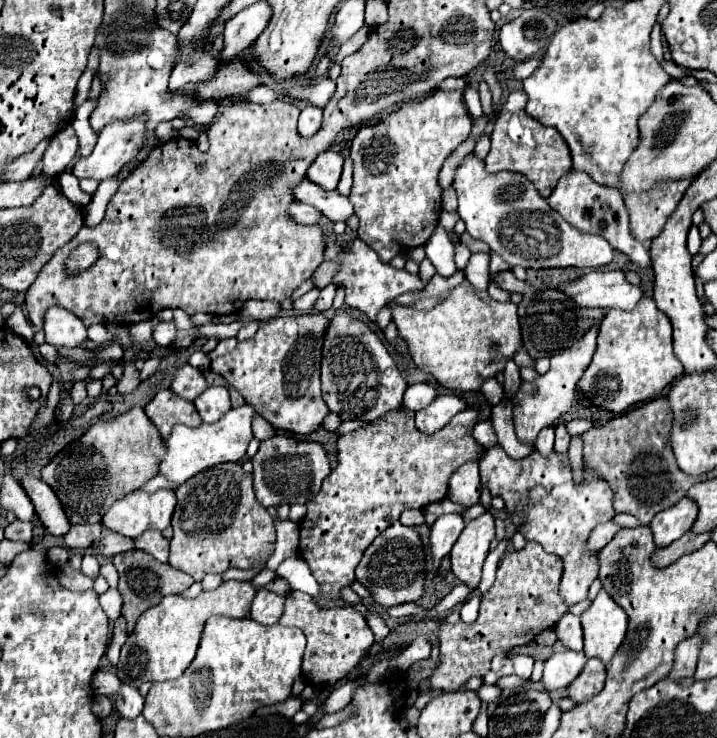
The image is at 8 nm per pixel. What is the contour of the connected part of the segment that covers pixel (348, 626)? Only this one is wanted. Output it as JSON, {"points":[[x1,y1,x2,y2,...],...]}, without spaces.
{"points":[[288,592,284,614,280,616,280,624,296,626,304,630,308,638,308,646,302,662,302,676,308,682,314,682,314,688,330,688,344,676,348,676,366,656,374,644,374,634,368,622,352,608,318,608,316,602,304,592]]}

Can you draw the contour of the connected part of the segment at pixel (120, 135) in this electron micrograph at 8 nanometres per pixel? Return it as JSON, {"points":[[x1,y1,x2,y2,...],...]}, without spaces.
{"points":[[128,120,120,124,108,124,100,132,100,138,88,158,80,158,72,174,82,180,106,180,116,176,120,168,138,154,144,138,144,120]]}

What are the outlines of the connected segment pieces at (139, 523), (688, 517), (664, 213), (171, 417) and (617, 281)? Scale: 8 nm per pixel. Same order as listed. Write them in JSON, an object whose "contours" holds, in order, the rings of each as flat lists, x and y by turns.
{"contours":[[[136,490,118,500,102,516,102,524,122,536,138,538,144,530,164,530,170,526,174,506,174,490,158,490,152,494]],[[684,496,680,502,676,502,676,506,670,506,668,510,656,514,656,518,650,522,656,546,664,548,686,534,692,528,696,516,698,504,690,496]],[[690,180,666,182,666,186,662,184,656,190,650,190,648,194,624,196,630,214,630,228,640,242,652,240,654,236,660,234,688,184]],[[160,390,146,404,144,410,164,440,170,436,170,430,176,424,186,424,186,426,200,426,202,424,194,404,176,396,172,390]],[[592,270,576,280,560,282,556,288,586,308,632,310,642,298,642,288,626,282,622,272]]]}

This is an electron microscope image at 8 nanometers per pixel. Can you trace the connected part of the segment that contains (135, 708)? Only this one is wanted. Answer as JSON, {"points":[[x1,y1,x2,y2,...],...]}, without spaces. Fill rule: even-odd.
{"points":[[122,686,120,694,118,694,118,700,114,702,116,710,122,714,122,718,128,718,128,720,136,720,140,714,142,714,142,706,144,706,144,698,138,694,136,688,132,686]]}

